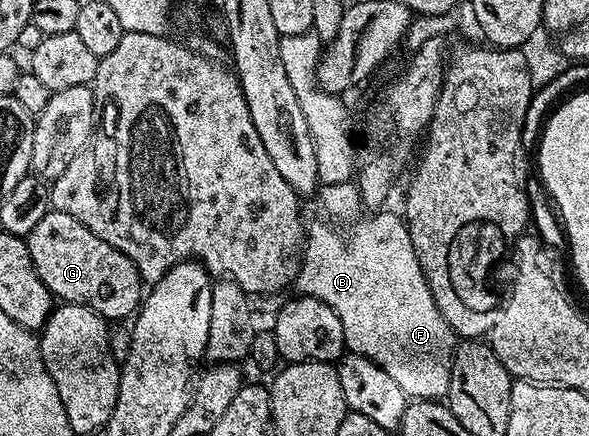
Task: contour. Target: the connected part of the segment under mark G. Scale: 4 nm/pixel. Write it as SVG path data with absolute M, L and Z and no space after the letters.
M50 209L43 220L35 224L27 241L35 272L39 272L39 280L43 280L54 299L90 306L106 320L136 315L143 301L143 283L135 264L131 264L119 248L111 248L111 244L99 240L99 236L79 224L75 216Z

